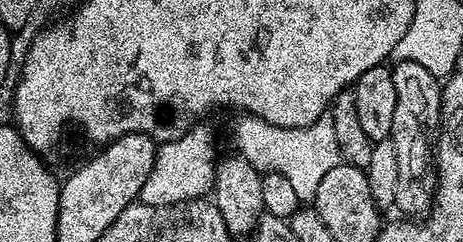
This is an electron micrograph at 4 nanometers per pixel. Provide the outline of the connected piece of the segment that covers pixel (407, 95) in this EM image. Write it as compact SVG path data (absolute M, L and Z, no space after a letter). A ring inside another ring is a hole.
M408 60L396 61L392 67L393 82L397 89L397 110L393 112L393 130L389 139L397 153L396 209L405 216L424 215L429 208L429 195L433 182L429 180L431 172L431 129L439 121L442 104L442 85L440 79L430 74L425 66ZM407 196L415 196L415 208L407 204Z

